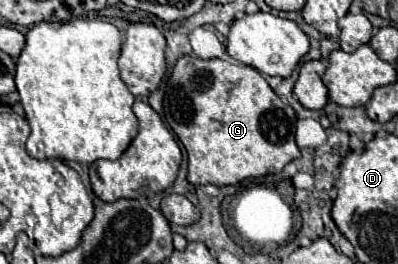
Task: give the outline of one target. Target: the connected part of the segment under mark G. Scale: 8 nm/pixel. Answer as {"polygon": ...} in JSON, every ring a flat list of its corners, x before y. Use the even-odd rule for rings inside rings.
{"polygon":[[178,58,166,86,164,116,188,154,188,182,194,186,228,186,250,176,276,174,282,172,288,162,300,156,300,150,294,142,296,114,292,106,282,102,280,96,268,86,264,76,252,66,220,58]]}

